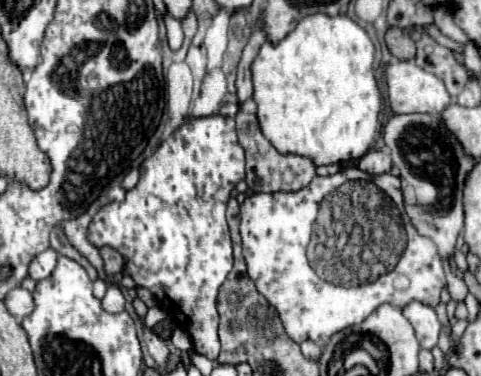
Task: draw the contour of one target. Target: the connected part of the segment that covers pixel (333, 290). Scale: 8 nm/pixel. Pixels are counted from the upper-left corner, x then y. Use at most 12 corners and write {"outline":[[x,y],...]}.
{"outline":[[340,169],[240,205],[242,253],[290,339],[322,349],[382,303],[440,303],[434,241],[406,213],[398,263],[340,285],[306,259]]}

